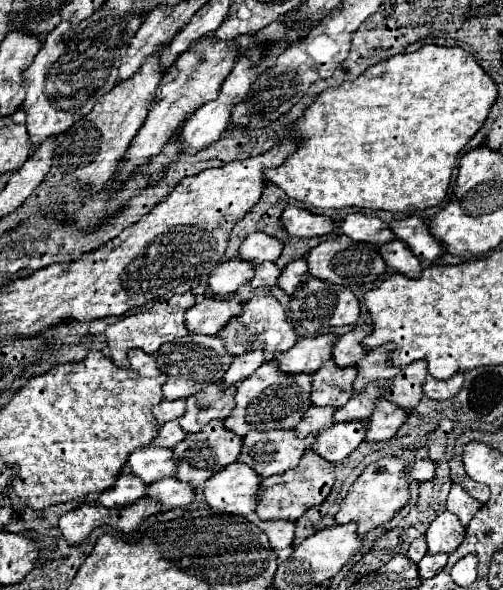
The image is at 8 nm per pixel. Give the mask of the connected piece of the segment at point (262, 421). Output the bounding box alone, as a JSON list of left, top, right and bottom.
[223,359,311,437]

